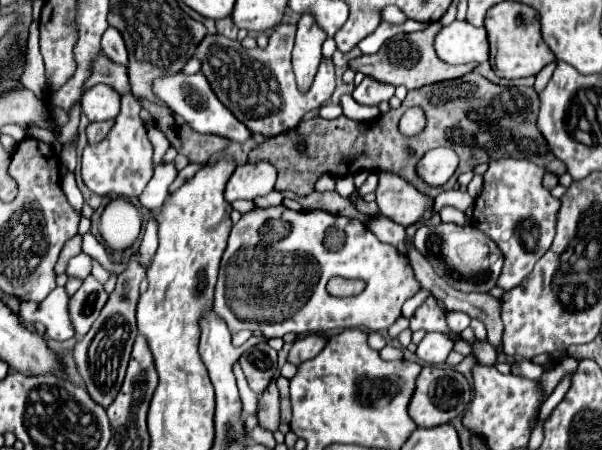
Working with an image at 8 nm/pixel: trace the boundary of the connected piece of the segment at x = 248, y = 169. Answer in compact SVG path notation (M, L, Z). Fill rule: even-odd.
M246 163L238 165L226 185L226 201L234 203L236 199L254 201L256 197L268 195L276 183L276 169L268 163Z

